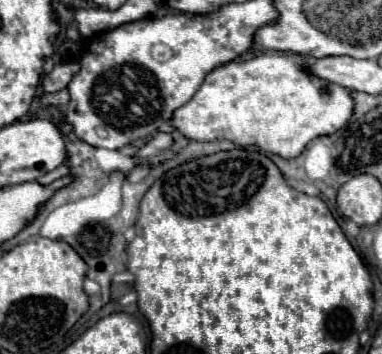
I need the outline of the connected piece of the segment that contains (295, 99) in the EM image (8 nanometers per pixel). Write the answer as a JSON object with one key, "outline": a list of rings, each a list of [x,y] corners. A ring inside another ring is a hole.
{"outline":[[[259,52],[243,62],[229,62],[209,72],[195,92],[195,96],[177,108],[171,116],[171,126],[179,130],[187,140],[209,142],[229,140],[237,146],[257,146],[265,154],[277,154],[281,158],[297,158],[305,146],[317,138],[337,132],[347,124],[353,114],[353,98],[347,88],[337,88],[325,80],[317,80],[305,72],[305,58],[299,54]]]}

